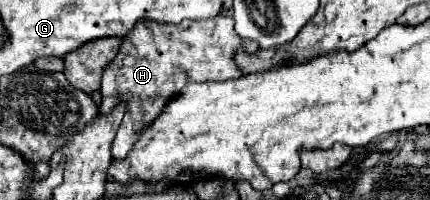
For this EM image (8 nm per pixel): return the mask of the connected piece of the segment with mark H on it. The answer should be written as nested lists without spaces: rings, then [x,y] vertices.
[[[216,16],[210,20],[198,20],[198,22],[180,22],[180,24],[170,24],[170,26],[160,24],[160,22],[140,20],[138,26],[134,26],[134,30],[130,30],[130,34],[126,34],[126,38],[122,38],[122,46],[120,46],[114,62],[110,62],[110,66],[106,66],[104,76],[102,76],[100,112],[108,114],[120,100],[128,102],[124,120],[118,128],[114,144],[112,144],[112,156],[118,160],[126,158],[128,150],[132,148],[132,144],[136,140],[136,132],[142,130],[144,126],[148,126],[160,114],[162,106],[172,96],[176,96],[188,82],[210,82],[210,80],[220,82],[220,80],[230,80],[230,78],[242,76],[242,72],[238,70],[238,66],[232,60],[236,50],[256,52],[258,44],[246,42],[246,38],[238,38],[238,34],[234,30],[234,18],[230,18],[230,16]]]

